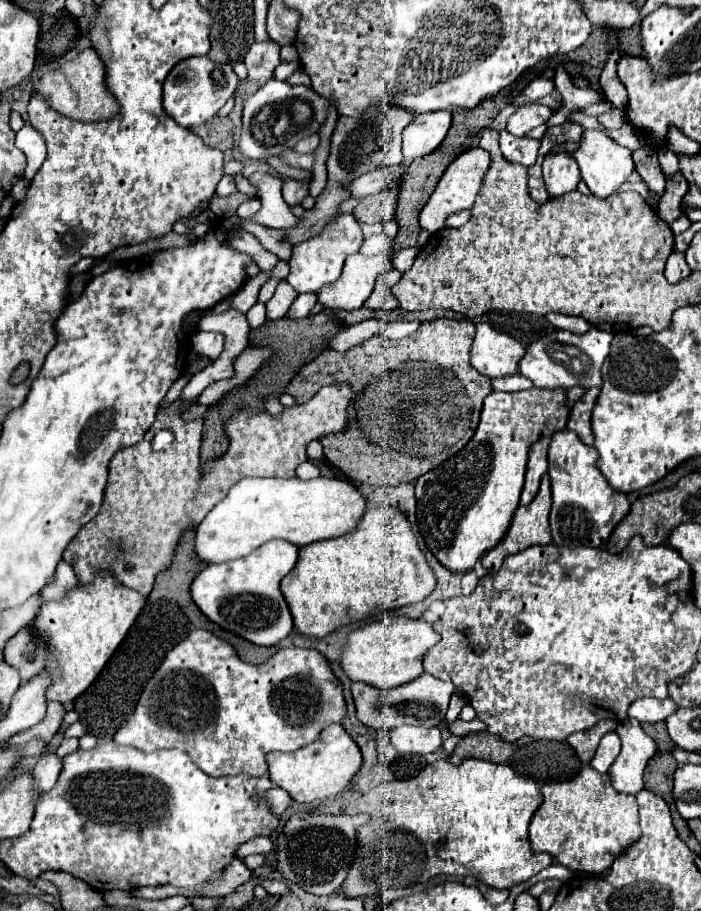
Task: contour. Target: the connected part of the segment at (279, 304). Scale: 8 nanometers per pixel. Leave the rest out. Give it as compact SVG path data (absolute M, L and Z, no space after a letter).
M281 281L279 283L281 287L277 287L275 295L267 301L267 319L279 319L279 317L285 317L289 307L293 305L295 297L297 297L297 291L293 287L289 287L287 281Z

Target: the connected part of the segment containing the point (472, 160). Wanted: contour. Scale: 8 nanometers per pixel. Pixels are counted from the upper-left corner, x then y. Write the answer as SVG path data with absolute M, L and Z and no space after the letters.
M475 147L475 149L467 149L463 151L445 171L445 175L441 177L441 183L437 183L433 195L429 197L427 205L421 209L421 215L419 215L419 223L421 223L421 229L429 231L429 233L435 233L439 229L445 227L445 221L449 215L453 213L459 213L463 209L471 209L473 207L473 201L475 201L475 195L479 193L479 187L481 187L481 181L489 169L489 153L481 147Z

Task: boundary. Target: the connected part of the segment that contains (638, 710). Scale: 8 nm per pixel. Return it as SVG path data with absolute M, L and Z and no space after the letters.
M637 699L631 707L629 707L629 717L637 719L639 723L657 723L667 719L671 713L677 711L677 705L673 703L673 699Z

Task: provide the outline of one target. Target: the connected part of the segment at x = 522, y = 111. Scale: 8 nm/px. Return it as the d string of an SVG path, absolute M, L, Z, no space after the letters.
M529 103L519 107L507 121L507 131L515 137L525 137L533 127L543 125L555 111L541 103Z

